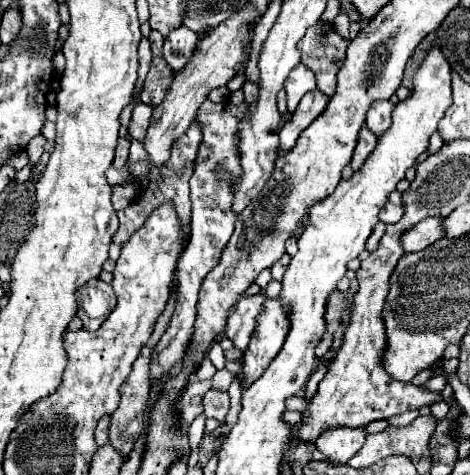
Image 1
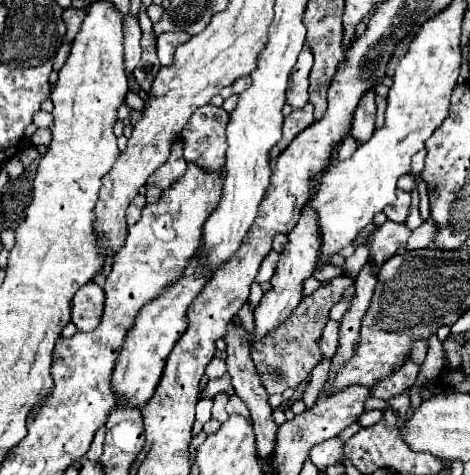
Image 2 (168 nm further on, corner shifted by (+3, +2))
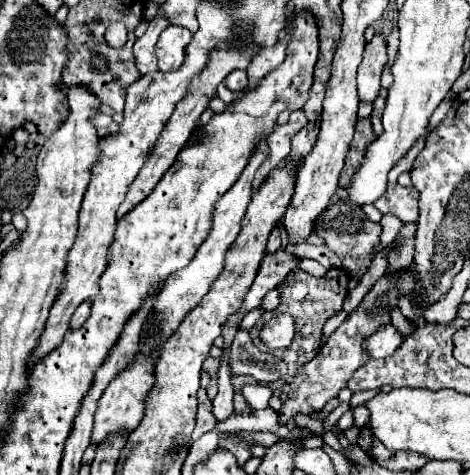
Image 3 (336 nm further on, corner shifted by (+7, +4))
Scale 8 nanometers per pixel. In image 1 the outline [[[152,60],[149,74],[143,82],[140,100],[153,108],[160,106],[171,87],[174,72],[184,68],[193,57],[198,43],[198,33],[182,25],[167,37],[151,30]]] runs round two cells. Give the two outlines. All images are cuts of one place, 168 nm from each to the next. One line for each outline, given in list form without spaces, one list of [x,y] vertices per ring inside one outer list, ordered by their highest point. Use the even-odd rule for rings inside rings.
[[[182,25],[164,37],[163,59],[174,72],[184,68],[193,57],[198,43],[198,33]]]
[[[151,30],[149,42],[151,42],[152,60],[149,74],[143,82],[140,100],[144,104],[153,108],[160,106],[166,96],[168,87],[171,87],[174,70],[168,67],[168,64],[163,59],[162,49],[164,45],[163,35]]]

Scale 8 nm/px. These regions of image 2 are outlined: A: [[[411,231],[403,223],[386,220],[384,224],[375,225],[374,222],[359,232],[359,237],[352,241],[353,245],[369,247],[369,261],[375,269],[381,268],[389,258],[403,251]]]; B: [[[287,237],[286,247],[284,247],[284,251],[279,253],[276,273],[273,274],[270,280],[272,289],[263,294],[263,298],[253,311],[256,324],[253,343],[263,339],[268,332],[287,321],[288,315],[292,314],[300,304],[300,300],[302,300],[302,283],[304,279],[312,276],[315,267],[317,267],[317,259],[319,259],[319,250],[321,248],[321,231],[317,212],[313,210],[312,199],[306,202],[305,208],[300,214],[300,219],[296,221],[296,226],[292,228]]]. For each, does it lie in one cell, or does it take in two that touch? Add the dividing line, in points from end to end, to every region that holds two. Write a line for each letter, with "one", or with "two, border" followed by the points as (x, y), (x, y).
A: one
B: one

